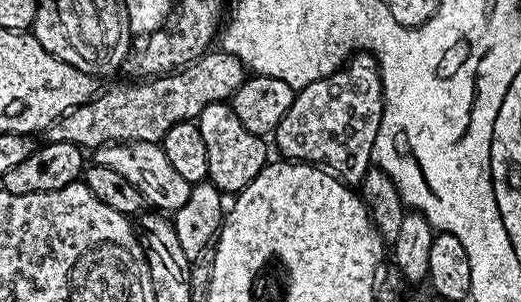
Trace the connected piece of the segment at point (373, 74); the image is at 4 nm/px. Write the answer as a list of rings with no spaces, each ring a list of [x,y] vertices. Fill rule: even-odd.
[[[359,52],[334,74],[329,74],[326,78],[315,78],[312,84],[308,84],[303,90],[297,91],[292,100],[292,108],[288,108],[288,112],[284,112],[284,120],[280,120],[280,124],[275,128],[272,135],[272,142],[278,145],[278,150],[283,159],[293,160],[296,162],[309,162],[317,164],[335,174],[347,184],[361,183],[362,177],[369,172],[374,156],[374,145],[376,144],[376,132],[380,128],[380,120],[382,119],[382,81],[378,75],[378,62],[371,54]]]

